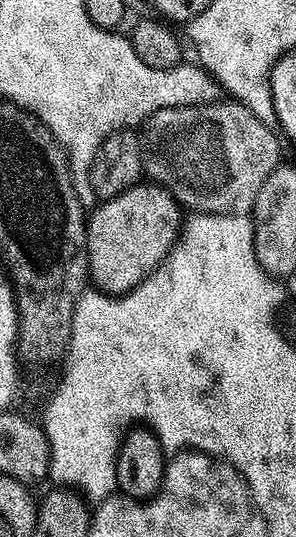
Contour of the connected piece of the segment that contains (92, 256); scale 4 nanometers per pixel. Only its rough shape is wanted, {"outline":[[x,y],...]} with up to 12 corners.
{"outline":[[131,186],[87,215],[90,282],[129,294],[180,236],[164,186]]}

